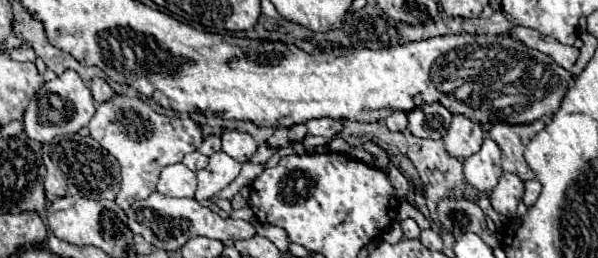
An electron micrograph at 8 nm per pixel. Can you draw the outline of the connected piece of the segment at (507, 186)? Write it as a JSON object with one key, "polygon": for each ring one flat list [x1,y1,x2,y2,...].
{"polygon":[[504,173,500,177,500,183,490,193,490,201,494,211,506,217,516,217,516,207,522,201,524,195,524,181,518,175]]}

